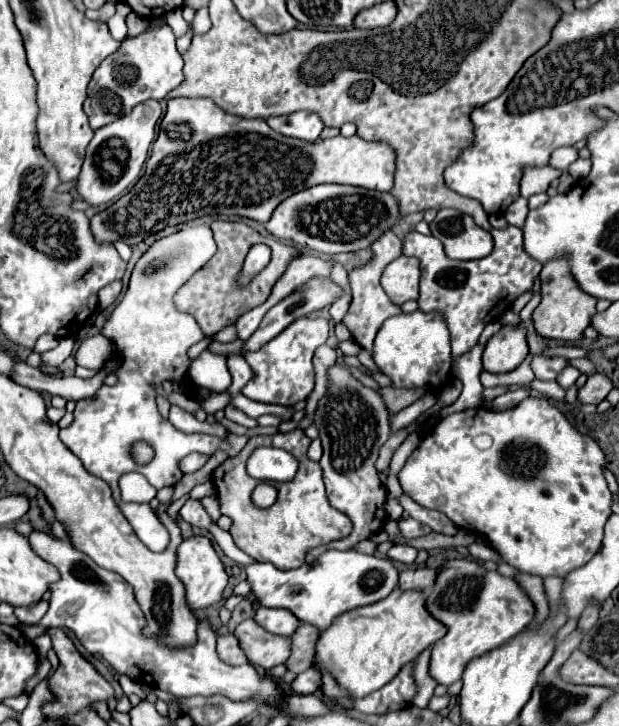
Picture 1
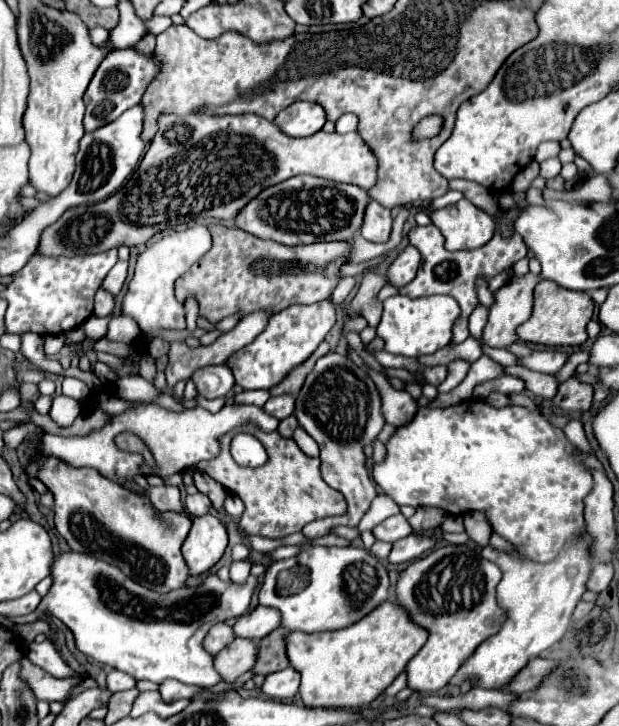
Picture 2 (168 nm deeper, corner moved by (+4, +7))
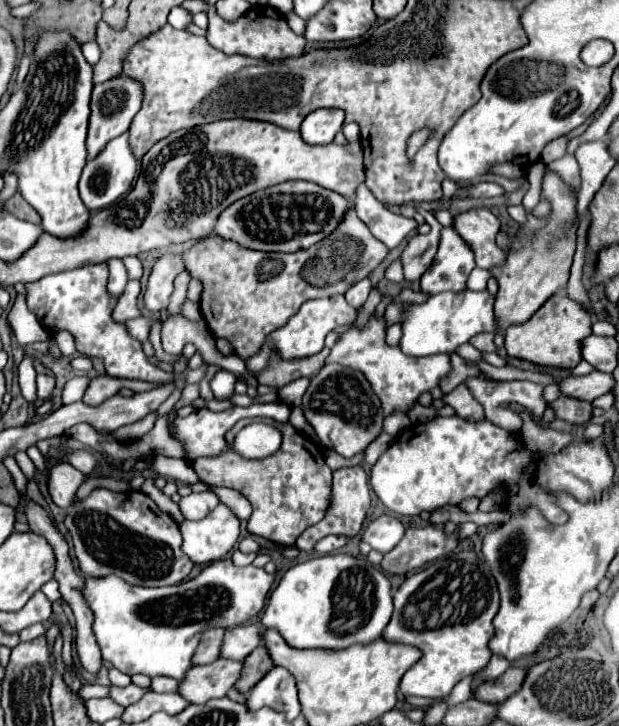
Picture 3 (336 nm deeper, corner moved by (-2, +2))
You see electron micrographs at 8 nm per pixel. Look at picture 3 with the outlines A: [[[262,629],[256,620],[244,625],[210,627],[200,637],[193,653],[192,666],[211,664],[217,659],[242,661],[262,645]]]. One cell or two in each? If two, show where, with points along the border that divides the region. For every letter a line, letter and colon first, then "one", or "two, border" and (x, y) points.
A: two, border (226, 626), (222, 640), (219, 643), (219, 658)

